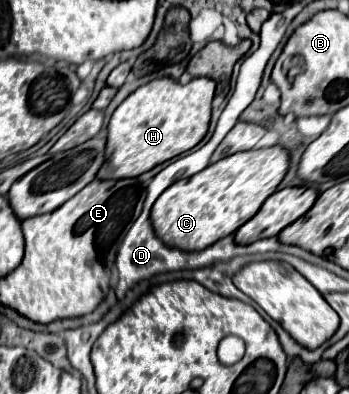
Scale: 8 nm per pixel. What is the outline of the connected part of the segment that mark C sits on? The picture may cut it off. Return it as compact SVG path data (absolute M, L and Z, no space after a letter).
M281 146L249 150L231 154L187 180L177 180L169 186L151 208L151 224L161 242L185 250L197 252L217 240L233 234L249 218L257 214L265 198L269 198L289 168L289 152Z

